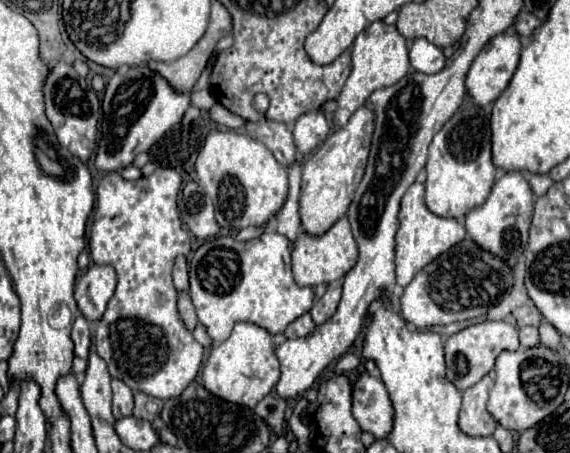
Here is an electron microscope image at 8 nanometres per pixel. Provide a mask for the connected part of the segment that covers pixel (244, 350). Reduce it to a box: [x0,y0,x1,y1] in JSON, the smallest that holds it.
[203,322,279,408]

